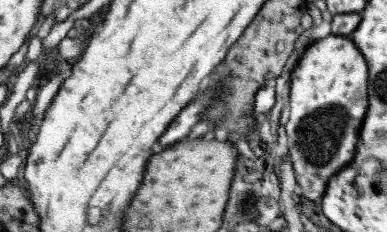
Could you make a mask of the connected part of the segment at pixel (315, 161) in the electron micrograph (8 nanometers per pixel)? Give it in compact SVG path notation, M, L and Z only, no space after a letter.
M332 35L320 40L312 41L306 53L298 60L289 79L290 97L288 121L284 125L286 134L287 151L290 157L293 175L297 183L297 193L301 194L304 203L311 203L321 199L325 191L328 178L346 167L354 155L358 129L362 123L362 117L366 113L366 63L360 55L360 51L348 41L347 36Z

